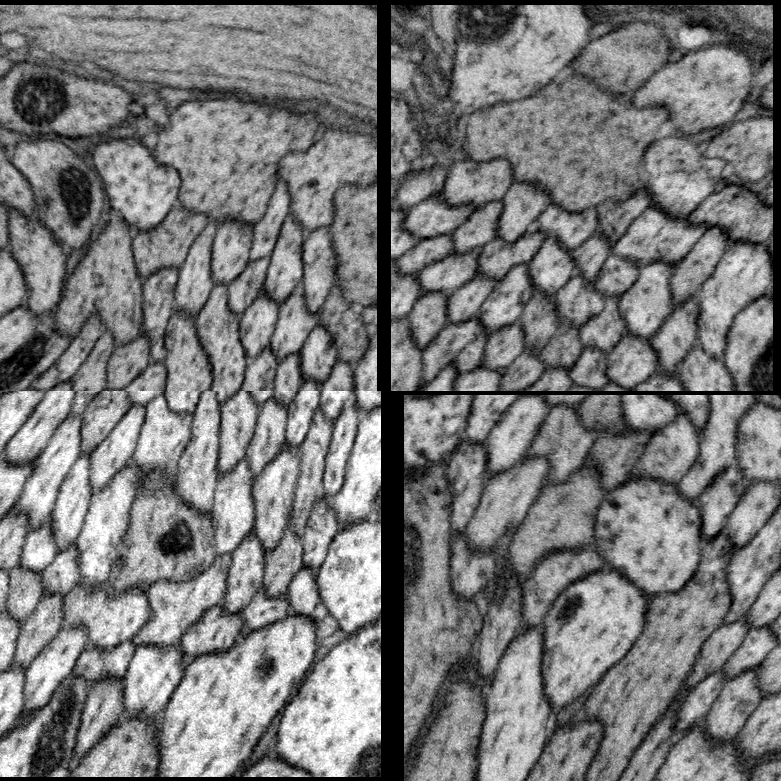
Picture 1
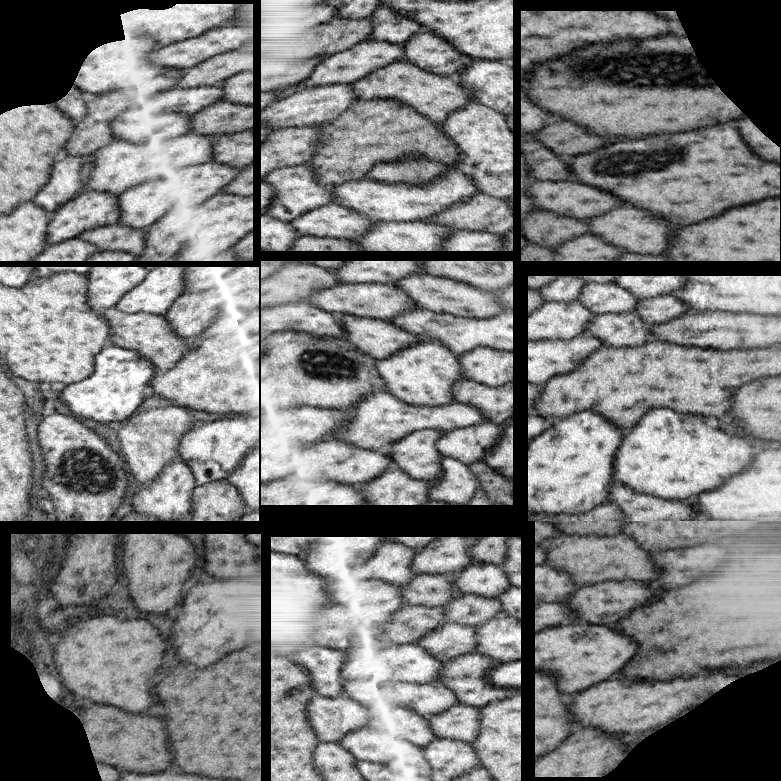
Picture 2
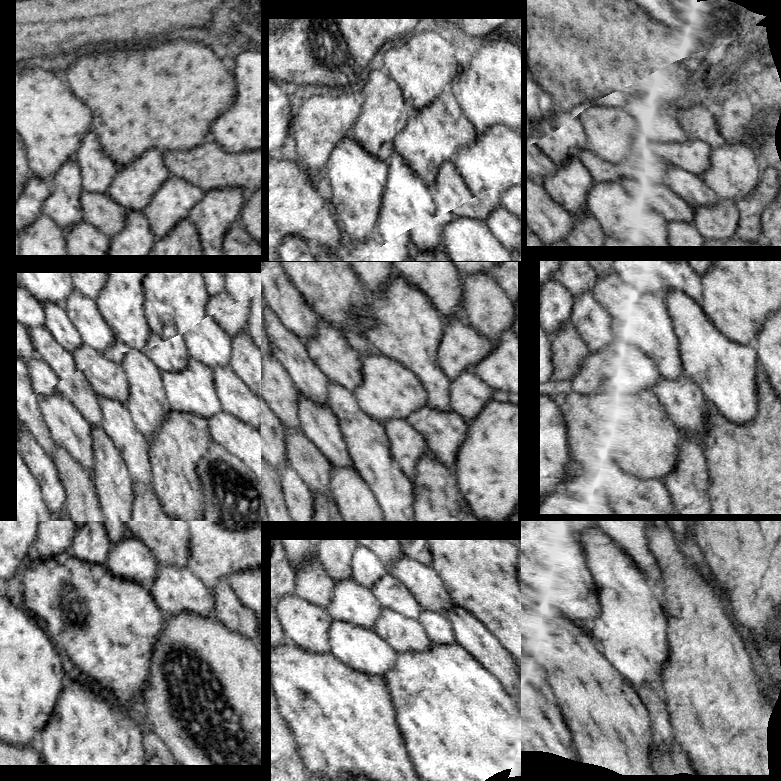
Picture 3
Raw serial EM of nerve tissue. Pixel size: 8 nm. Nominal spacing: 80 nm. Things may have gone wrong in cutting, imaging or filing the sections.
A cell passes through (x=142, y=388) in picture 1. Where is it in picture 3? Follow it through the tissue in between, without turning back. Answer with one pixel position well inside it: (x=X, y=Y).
(x=205, y=342)

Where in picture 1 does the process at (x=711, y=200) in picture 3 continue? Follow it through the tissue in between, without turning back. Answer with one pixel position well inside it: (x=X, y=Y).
(x=430, y=251)

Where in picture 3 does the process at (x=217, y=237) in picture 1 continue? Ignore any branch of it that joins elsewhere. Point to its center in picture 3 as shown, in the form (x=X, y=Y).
(x=135, y=184)

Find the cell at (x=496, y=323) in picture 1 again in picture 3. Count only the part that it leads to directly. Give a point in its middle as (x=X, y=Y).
(x=608, y=205)

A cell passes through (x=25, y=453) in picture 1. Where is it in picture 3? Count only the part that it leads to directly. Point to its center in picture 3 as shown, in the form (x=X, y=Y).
(x=289, y=352)

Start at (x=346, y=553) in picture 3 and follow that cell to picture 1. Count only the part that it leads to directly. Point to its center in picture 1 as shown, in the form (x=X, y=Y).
(x=26, y=589)

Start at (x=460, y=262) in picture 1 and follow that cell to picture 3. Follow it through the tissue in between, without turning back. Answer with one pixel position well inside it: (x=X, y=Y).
(x=658, y=196)

